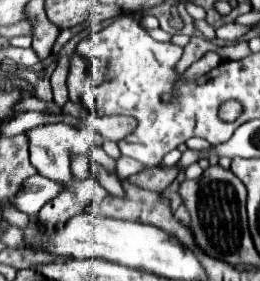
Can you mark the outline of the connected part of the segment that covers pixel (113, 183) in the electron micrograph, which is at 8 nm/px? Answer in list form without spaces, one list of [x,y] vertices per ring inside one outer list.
[[[90,161],[90,173],[102,183],[102,187],[106,189],[106,191],[110,191],[110,195],[124,195],[124,189],[122,189],[122,185],[120,185],[120,179],[114,175],[114,173],[110,173],[110,171],[106,171],[100,163],[96,163],[96,161]]]

